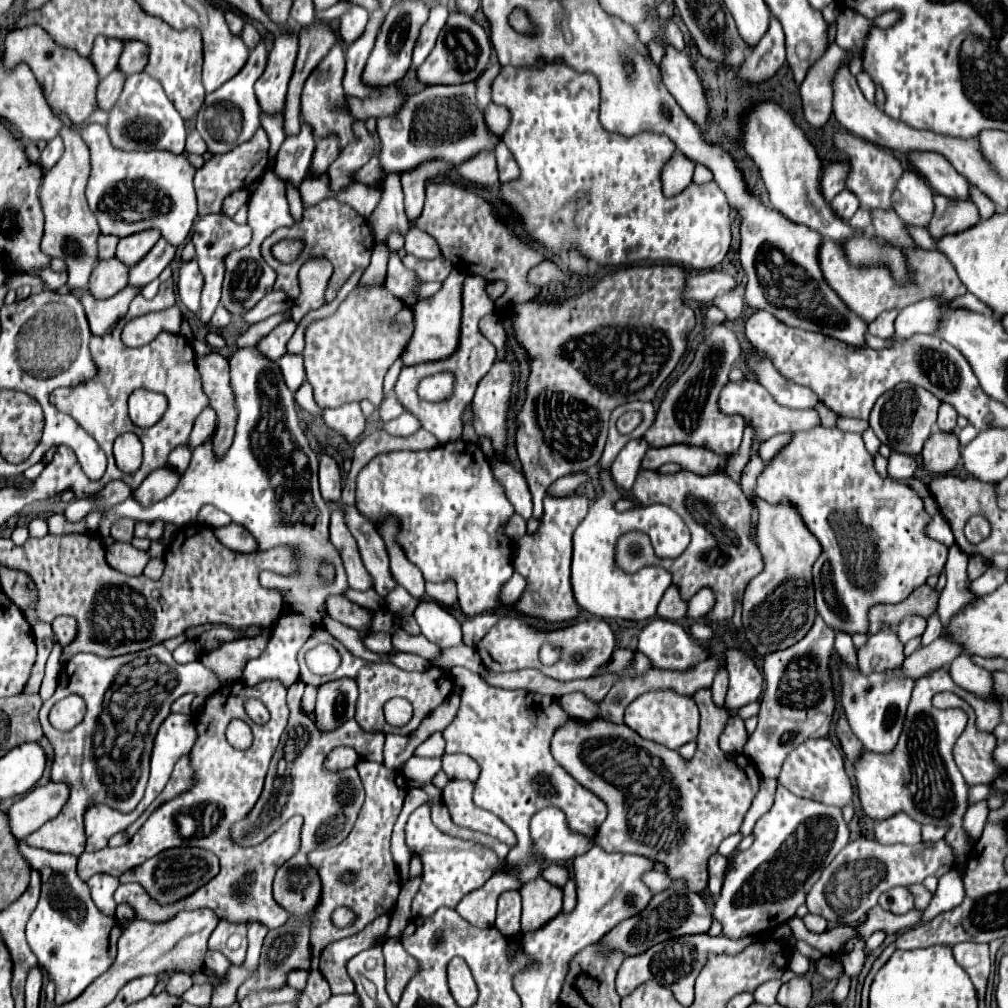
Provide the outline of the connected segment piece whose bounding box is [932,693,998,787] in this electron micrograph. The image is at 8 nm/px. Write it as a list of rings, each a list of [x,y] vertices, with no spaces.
[[[938,693],[932,699],[932,705],[938,709],[960,707],[968,715],[968,725],[954,745],[954,761],[970,787],[980,783],[992,783],[998,777],[998,771],[994,771],[994,763],[990,761],[990,751],[996,743],[994,735],[978,731],[972,707],[966,701],[960,701],[958,697],[954,699],[956,701],[952,701],[952,693]]]

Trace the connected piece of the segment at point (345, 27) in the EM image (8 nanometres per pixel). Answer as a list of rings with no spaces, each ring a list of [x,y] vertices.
[[[352,7],[348,13],[344,13],[340,17],[340,37],[350,45],[352,41],[356,41],[368,23],[370,13],[364,7]]]

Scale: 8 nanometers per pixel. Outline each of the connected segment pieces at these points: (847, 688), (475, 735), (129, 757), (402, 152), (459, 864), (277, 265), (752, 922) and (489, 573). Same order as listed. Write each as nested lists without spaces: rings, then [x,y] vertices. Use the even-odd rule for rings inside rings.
[[[842,665],[842,707],[854,735],[864,743],[868,751],[894,751],[902,733],[912,687],[912,679],[902,679],[902,675],[894,675],[894,671],[886,671],[882,675],[862,675],[860,671],[854,673],[846,665]]]
[[[454,667],[450,673],[456,683],[462,683],[464,693],[458,715],[442,731],[446,753],[466,753],[480,763],[482,771],[476,781],[474,803],[500,817],[516,833],[518,845],[506,857],[506,873],[524,885],[538,877],[542,866],[531,853],[530,819],[536,811],[548,805],[560,807],[574,831],[594,835],[606,819],[606,805],[550,755],[554,729],[568,717],[558,705],[558,697],[494,687],[464,667]]]
[[[152,645],[148,649],[120,657],[100,657],[94,653],[76,653],[70,657],[60,669],[54,695],[44,701],[40,709],[44,735],[54,745],[50,779],[64,779],[70,783],[70,799],[62,807],[60,815],[30,833],[26,843],[30,847],[40,847],[54,853],[82,855],[86,847],[84,813],[88,807],[104,803],[112,809],[118,809],[120,813],[130,813],[140,803],[150,777],[154,737],[158,727],[170,715],[172,703],[186,693],[208,697],[218,691],[220,685],[222,683],[212,669],[200,661],[178,665],[172,659],[172,653],[162,645]],[[112,683],[114,691],[108,691]],[[72,693],[78,693],[86,699],[86,715],[74,729],[58,731],[48,723],[50,707]]]
[[[476,81],[460,85],[428,85],[424,91],[410,95],[402,109],[394,117],[382,117],[376,121],[376,133],[380,139],[378,161],[382,171],[408,171],[422,159],[450,159],[460,165],[468,157],[484,149],[494,149],[498,141],[490,135],[482,123],[482,113],[476,109]]]
[[[426,803],[420,805],[406,823],[406,843],[412,849],[412,853],[418,853],[422,857],[422,865],[424,865],[420,891],[416,893],[410,907],[412,917],[428,917],[438,907],[454,909],[454,901],[460,901],[466,893],[482,887],[488,875],[506,869],[506,861],[498,861],[490,849],[478,843],[442,835],[442,831],[438,831],[430,821],[430,809]]]
[[[324,199],[320,201],[318,205],[314,207],[304,207],[304,213],[302,213],[302,219],[296,221],[292,227],[280,227],[276,229],[264,243],[262,243],[262,257],[264,261],[276,271],[276,283],[274,283],[274,289],[282,289],[286,291],[286,295],[290,295],[292,301],[298,299],[300,295],[300,285],[298,285],[298,269],[312,257],[326,257],[330,259],[330,263],[334,265],[334,273],[328,281],[328,289],[326,289],[326,295],[324,295],[324,301],[330,303],[336,299],[338,291],[342,289],[342,285],[348,281],[348,277],[356,271],[356,269],[366,269],[370,265],[370,253],[372,253],[372,245],[374,245],[374,237],[372,237],[372,231],[370,231],[370,225],[368,221],[358,215],[354,209],[350,209],[348,205],[342,205],[338,203],[336,199]],[[280,239],[304,239],[306,241],[306,247],[304,251],[300,253],[300,257],[292,263],[292,265],[284,265],[280,261],[276,261],[272,255],[270,255],[270,247],[280,241]]]
[[[778,787],[772,809],[762,815],[754,825],[754,845],[748,851],[736,853],[722,885],[722,893],[718,895],[712,915],[724,927],[724,935],[730,939],[752,937],[760,933],[768,933],[770,929],[782,925],[790,917],[794,917],[796,909],[804,903],[812,885],[820,879],[820,873],[828,867],[828,863],[840,853],[840,849],[848,843],[850,829],[842,819],[840,807],[830,807],[818,801],[802,799],[792,795],[788,789]]]
[[[458,441],[438,445],[430,451],[390,451],[372,459],[358,475],[356,501],[368,519],[396,515],[402,521],[398,543],[406,557],[422,571],[428,581],[454,579],[458,587],[460,609],[474,617],[494,611],[502,605],[502,589],[512,577],[514,543],[502,535],[502,525],[514,513],[514,507],[504,495],[502,485],[494,479],[490,463],[478,445]]]

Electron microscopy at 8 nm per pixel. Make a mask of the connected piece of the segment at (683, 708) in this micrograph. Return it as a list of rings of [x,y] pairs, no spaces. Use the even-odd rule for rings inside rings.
[[[654,689],[642,693],[626,707],[624,723],[644,739],[662,743],[670,749],[678,749],[698,737],[698,707],[690,697],[680,695],[674,689]]]

